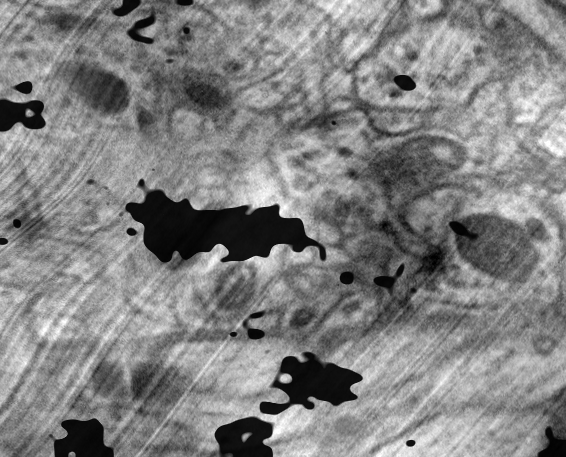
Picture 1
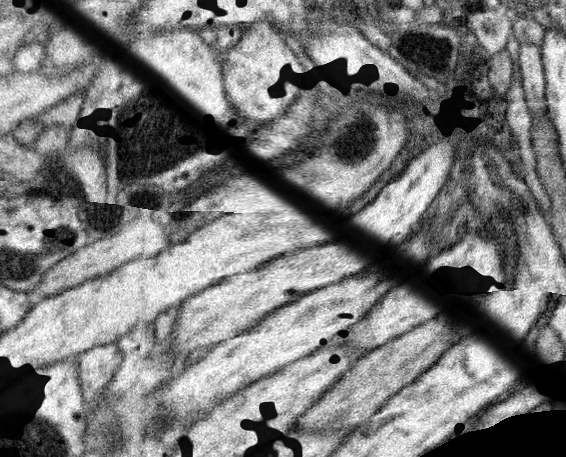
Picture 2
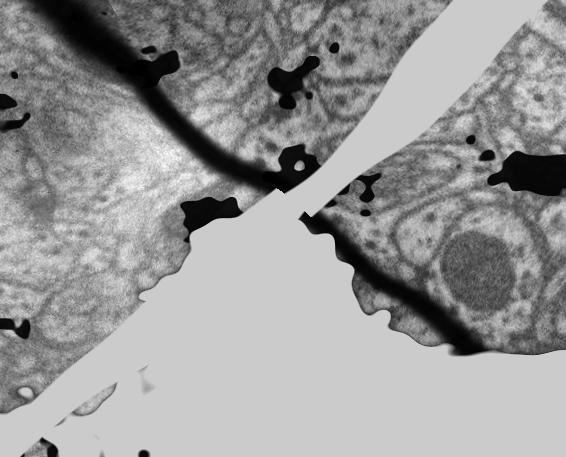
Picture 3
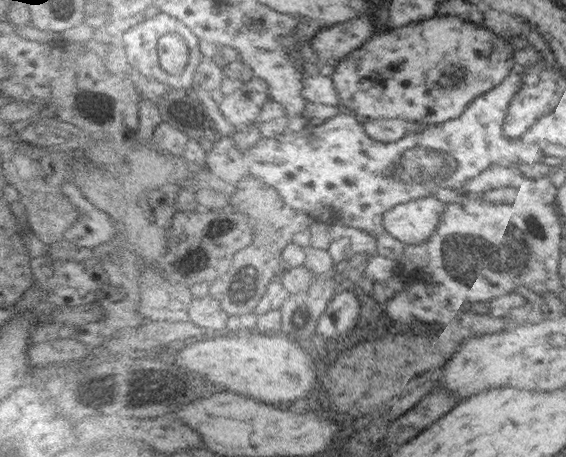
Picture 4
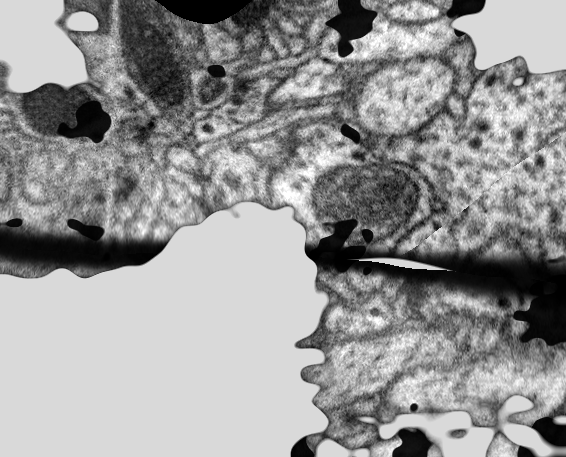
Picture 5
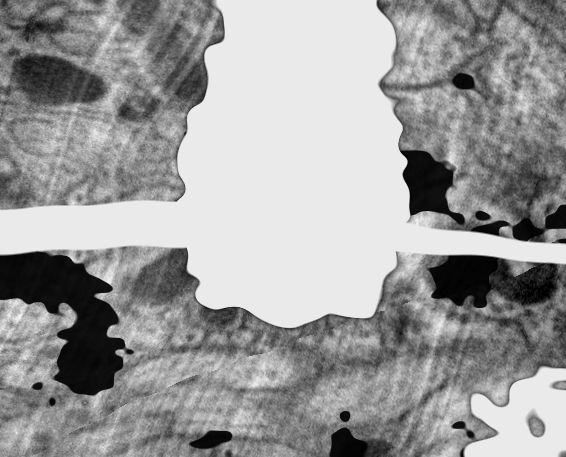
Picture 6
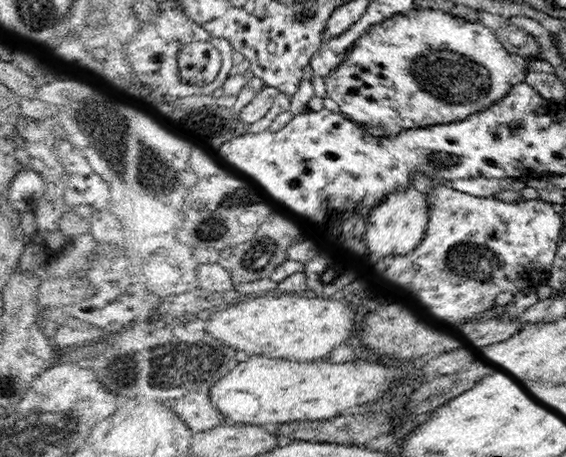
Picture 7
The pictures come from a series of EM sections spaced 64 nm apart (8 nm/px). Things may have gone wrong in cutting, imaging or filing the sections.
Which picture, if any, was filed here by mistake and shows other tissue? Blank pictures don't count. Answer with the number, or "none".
2

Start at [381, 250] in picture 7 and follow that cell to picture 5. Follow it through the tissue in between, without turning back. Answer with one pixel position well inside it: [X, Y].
[487, 170]

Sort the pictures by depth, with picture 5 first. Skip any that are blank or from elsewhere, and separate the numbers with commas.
5, 6, 3, 1, 4, 7

